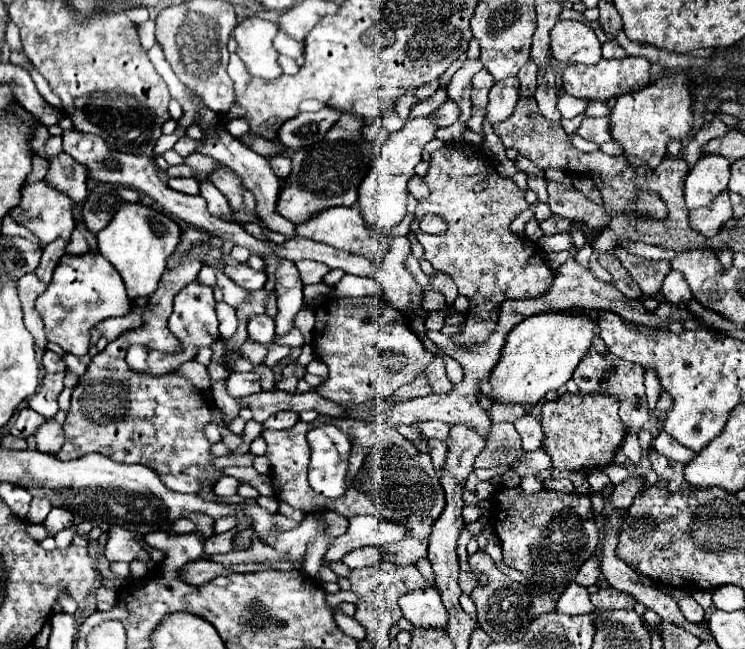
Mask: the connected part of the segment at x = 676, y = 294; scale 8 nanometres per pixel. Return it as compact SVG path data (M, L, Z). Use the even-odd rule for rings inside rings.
M671 271L663 281L663 297L671 305L687 305L693 299L687 281L683 281L683 275L675 271Z

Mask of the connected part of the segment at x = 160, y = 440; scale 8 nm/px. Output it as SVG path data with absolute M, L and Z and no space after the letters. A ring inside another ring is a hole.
M193 247L179 257L177 267L165 269L157 291L149 297L147 309L143 311L143 325L123 333L91 359L73 391L71 409L63 425L65 445L55 455L57 459L71 461L89 453L101 453L117 463L139 463L153 469L169 489L181 493L199 493L201 481L217 481L223 477L219 469L211 467L211 443L203 435L203 427L211 415L201 391L181 375L141 375L125 361L125 353L133 344L155 347L165 353L177 353L181 349L179 339L167 327L167 319L173 311L173 297L197 277L205 253L201 247Z

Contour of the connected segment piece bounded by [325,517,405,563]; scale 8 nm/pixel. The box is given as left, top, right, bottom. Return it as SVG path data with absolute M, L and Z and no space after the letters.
M351 517L349 519L349 531L337 539L329 541L329 549L325 553L325 561L341 561L341 557L357 547L365 545L385 545L385 543L397 543L405 539L403 527L379 521L375 517Z

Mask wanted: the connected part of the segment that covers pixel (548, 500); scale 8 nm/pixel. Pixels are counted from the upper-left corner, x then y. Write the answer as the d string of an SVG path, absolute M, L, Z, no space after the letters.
M505 487L495 493L495 519L495 533L501 541L505 563L527 577L527 589L531 591L527 617L537 619L545 613L555 613L559 595L599 545L589 497L549 489L525 495L519 487Z

